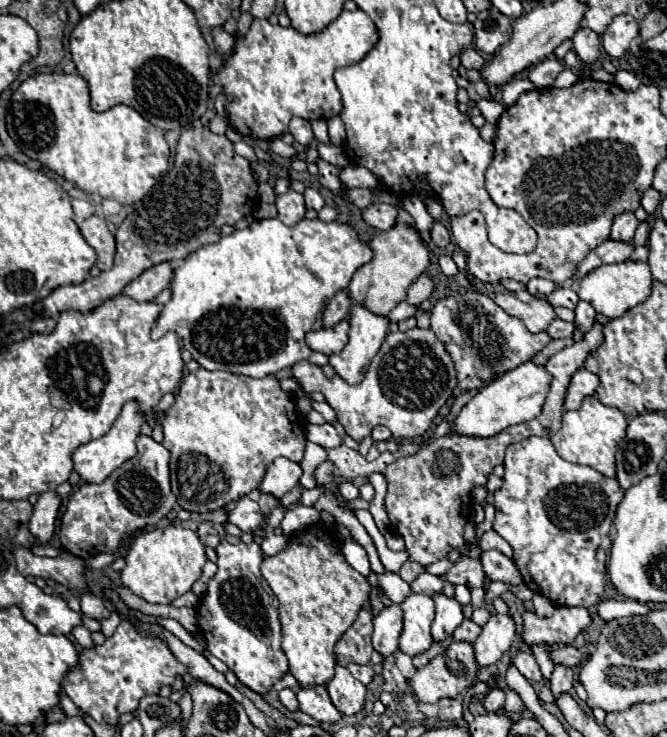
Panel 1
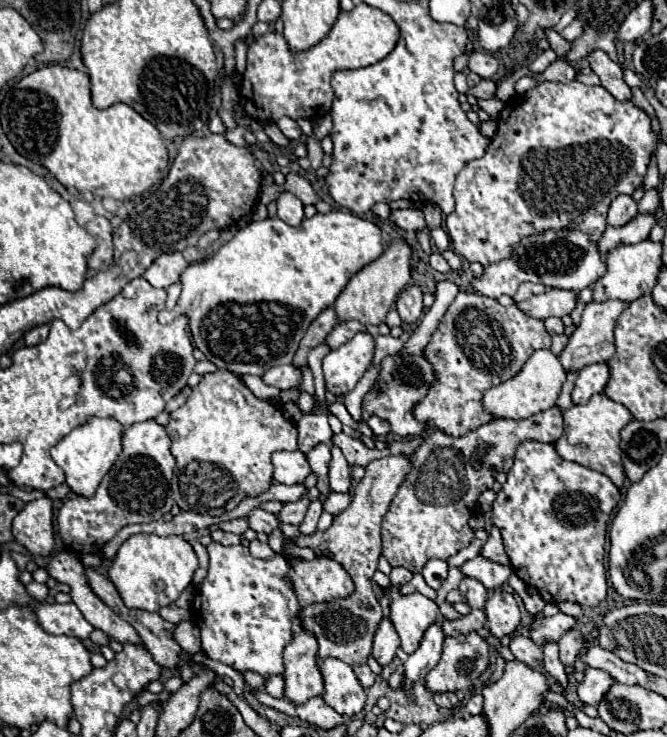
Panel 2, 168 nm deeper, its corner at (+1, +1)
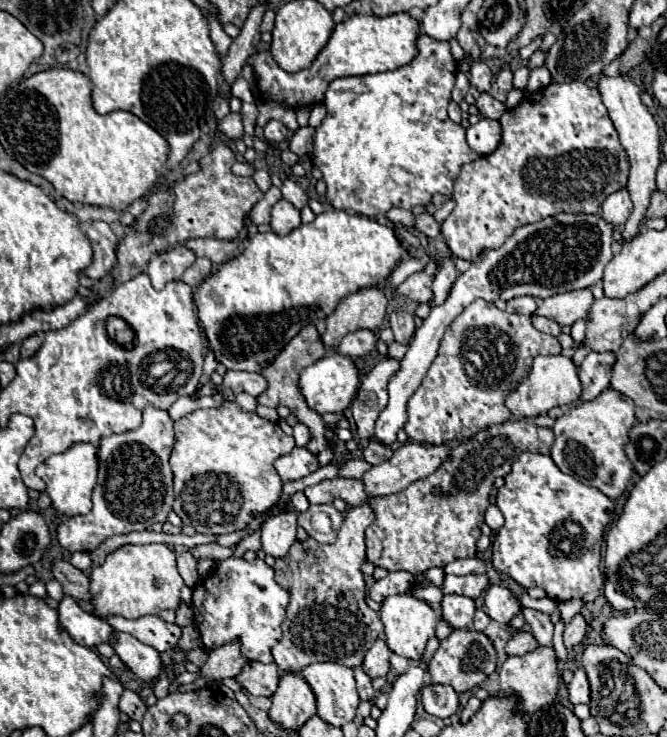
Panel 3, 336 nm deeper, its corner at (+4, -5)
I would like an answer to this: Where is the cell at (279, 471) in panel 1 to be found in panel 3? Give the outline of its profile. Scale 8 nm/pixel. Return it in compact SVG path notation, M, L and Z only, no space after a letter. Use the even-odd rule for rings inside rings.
M294 447L292 453L276 459L274 467L282 481L298 481L318 469L318 459L306 447Z

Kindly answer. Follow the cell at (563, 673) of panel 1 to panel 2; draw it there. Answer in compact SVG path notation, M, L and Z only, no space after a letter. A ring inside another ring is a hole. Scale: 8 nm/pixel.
M571 629L567 631L561 639L559 639L559 649L561 649L561 661L563 663L573 663L575 657L579 655L579 651L583 649L585 639L581 635L579 629Z

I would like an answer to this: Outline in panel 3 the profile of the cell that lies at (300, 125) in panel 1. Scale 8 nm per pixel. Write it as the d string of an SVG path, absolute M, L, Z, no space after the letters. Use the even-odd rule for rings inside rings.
M268 121L266 127L264 127L264 135L268 141L274 141L274 143L282 143L288 139L288 129L284 127L284 123L280 121Z

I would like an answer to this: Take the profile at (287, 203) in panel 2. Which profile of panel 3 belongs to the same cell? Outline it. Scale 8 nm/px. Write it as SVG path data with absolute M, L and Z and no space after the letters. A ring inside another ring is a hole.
M280 199L274 207L272 207L272 231L276 231L278 235L286 235L292 229L296 229L300 225L300 211L296 207L292 207L292 203Z

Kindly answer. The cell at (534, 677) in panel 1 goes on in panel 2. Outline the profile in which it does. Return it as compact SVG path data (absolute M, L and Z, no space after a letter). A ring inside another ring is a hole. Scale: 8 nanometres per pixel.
M517 635L511 639L509 643L509 649L511 653L515 655L515 659L531 665L531 667L539 667L541 665L541 659L543 659L543 651L539 645L535 645L535 641L531 641L529 637L523 637L523 635Z

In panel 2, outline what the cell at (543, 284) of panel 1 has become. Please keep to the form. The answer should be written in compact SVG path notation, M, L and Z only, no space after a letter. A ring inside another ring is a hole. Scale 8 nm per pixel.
M523 283L519 287L519 291L513 295L513 299L519 303L519 301L525 301L533 295L539 295L539 293L545 293L545 287L543 285L533 285L533 283Z

